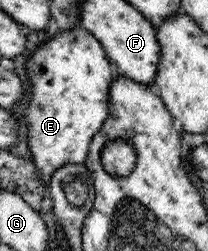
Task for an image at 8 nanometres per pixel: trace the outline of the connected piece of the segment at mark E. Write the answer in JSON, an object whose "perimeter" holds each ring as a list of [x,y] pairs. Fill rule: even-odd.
{"perimeter":[[[81,25],[59,34],[45,42],[29,58],[26,64],[31,78],[31,100],[27,106],[21,104],[25,111],[25,120],[29,124],[29,150],[35,158],[36,171],[47,183],[61,164],[81,164],[86,159],[93,137],[101,130],[109,114],[110,84],[115,79],[115,69],[107,58],[102,44]]]}

